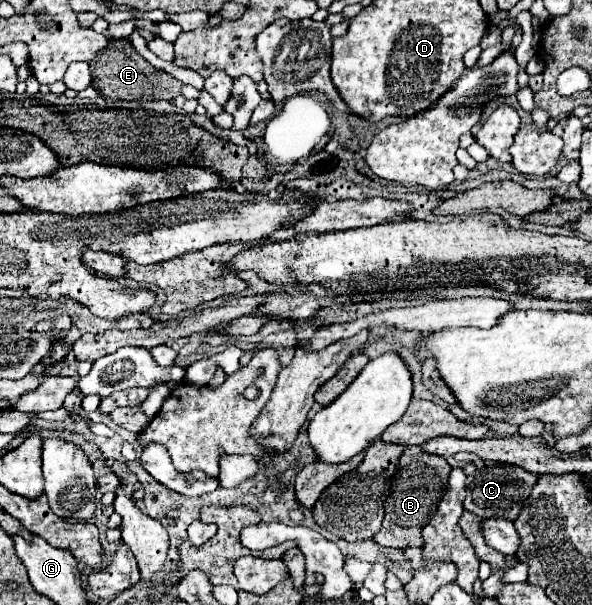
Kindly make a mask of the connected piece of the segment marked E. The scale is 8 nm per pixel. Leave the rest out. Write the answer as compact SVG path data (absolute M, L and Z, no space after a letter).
M110 40L108 48L98 52L94 62L90 62L92 70L92 86L98 90L98 94L122 100L132 96L132 100L172 100L180 94L182 82L168 76L162 70L156 70L148 60L144 60L134 46L128 40Z

